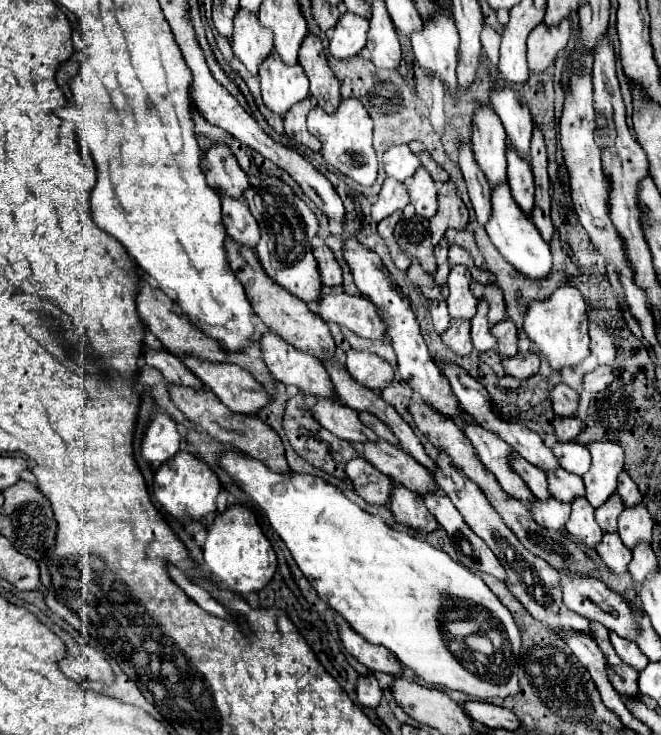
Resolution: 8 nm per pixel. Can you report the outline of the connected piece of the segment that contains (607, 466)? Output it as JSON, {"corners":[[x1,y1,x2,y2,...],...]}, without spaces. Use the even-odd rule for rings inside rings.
{"corners":[[589,442,591,468,583,474,585,498,599,508,617,490,617,472,623,468,623,448,615,442]]}

